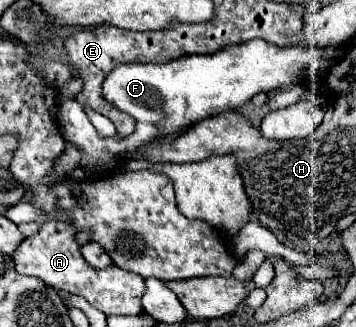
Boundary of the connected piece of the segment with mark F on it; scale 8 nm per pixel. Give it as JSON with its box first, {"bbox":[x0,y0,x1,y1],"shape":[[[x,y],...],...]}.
{"bbox":[58,40,340,176],"shape":[[[250,40],[244,44],[232,44],[216,54],[194,54],[182,56],[164,64],[118,64],[104,80],[102,90],[104,98],[130,114],[136,120],[136,130],[130,136],[100,136],[92,122],[88,120],[84,108],[76,100],[66,100],[60,106],[58,122],[64,138],[74,142],[84,150],[84,160],[94,166],[96,162],[104,162],[106,168],[94,170],[92,174],[104,176],[112,174],[110,162],[138,146],[152,142],[164,134],[174,134],[202,118],[216,116],[226,110],[234,110],[244,106],[258,92],[268,92],[280,86],[288,86],[290,82],[302,82],[318,78],[326,72],[336,56],[340,56],[340,46],[336,48],[308,48],[304,44],[294,48],[280,48],[266,40]]]}

